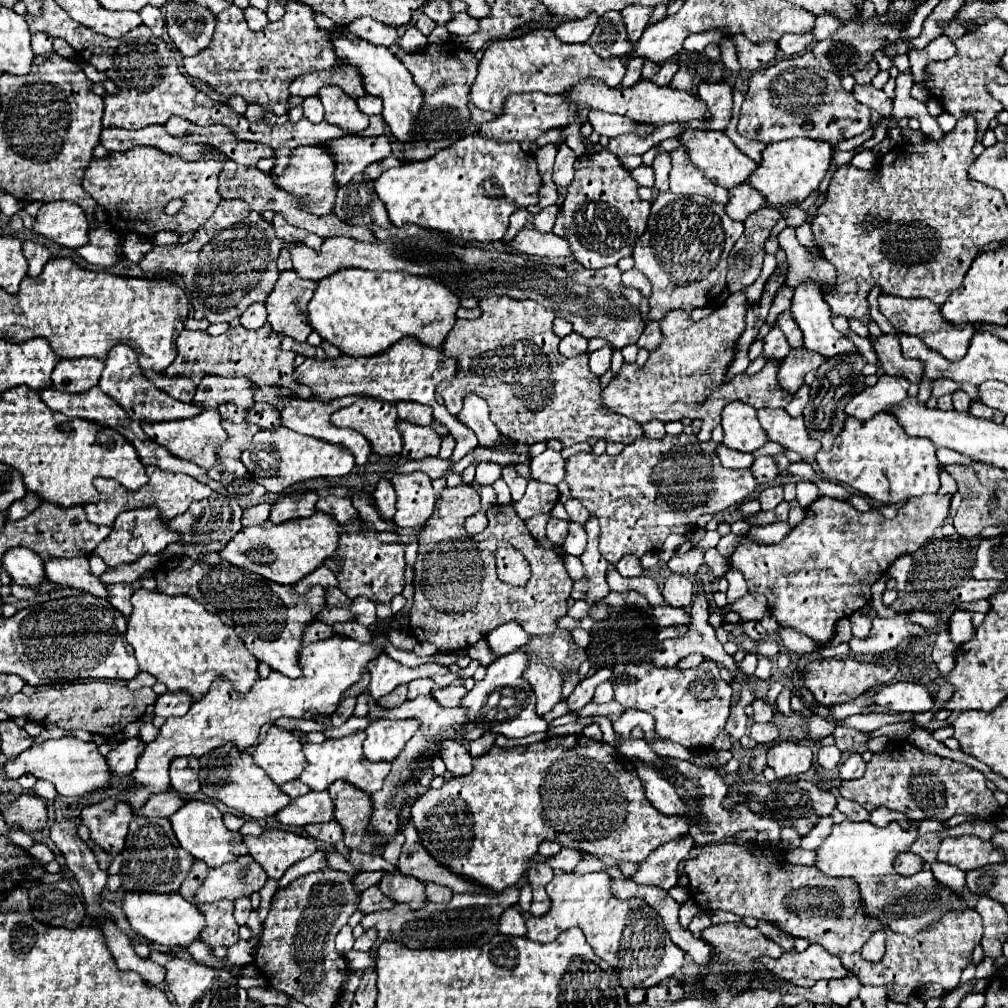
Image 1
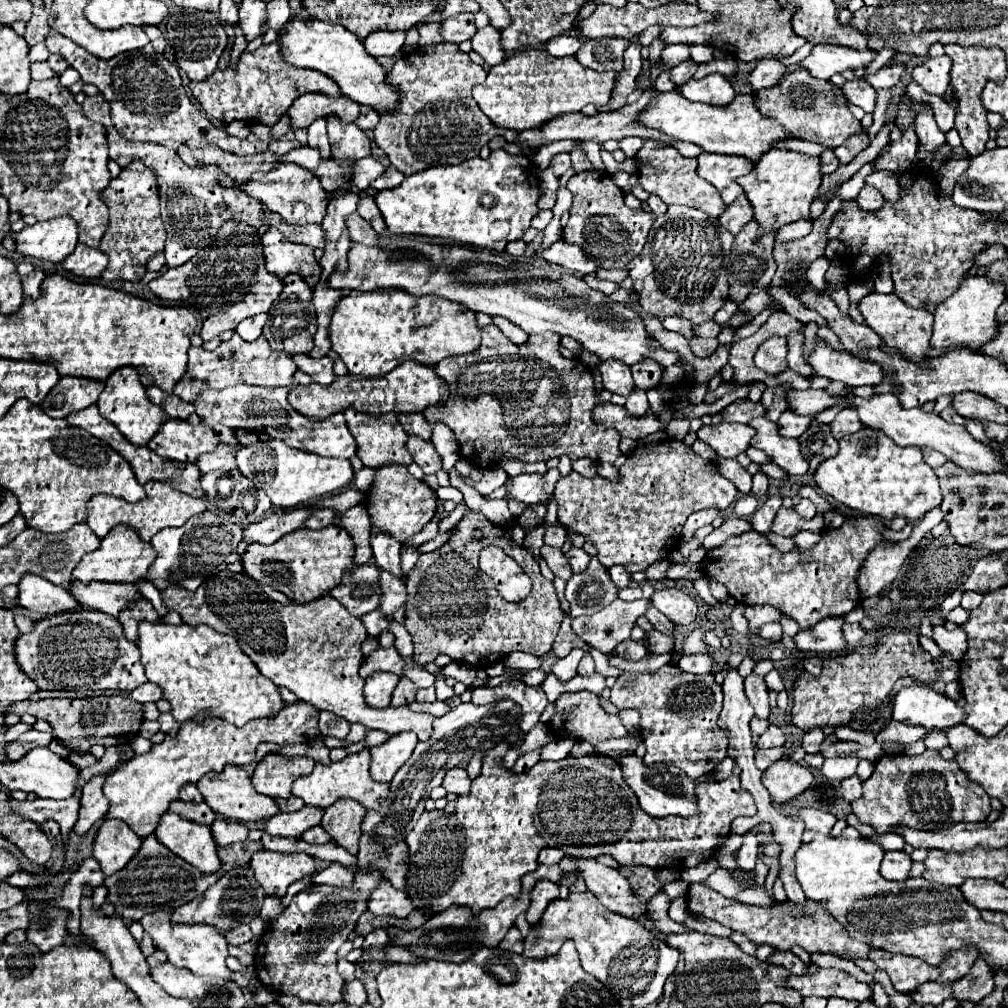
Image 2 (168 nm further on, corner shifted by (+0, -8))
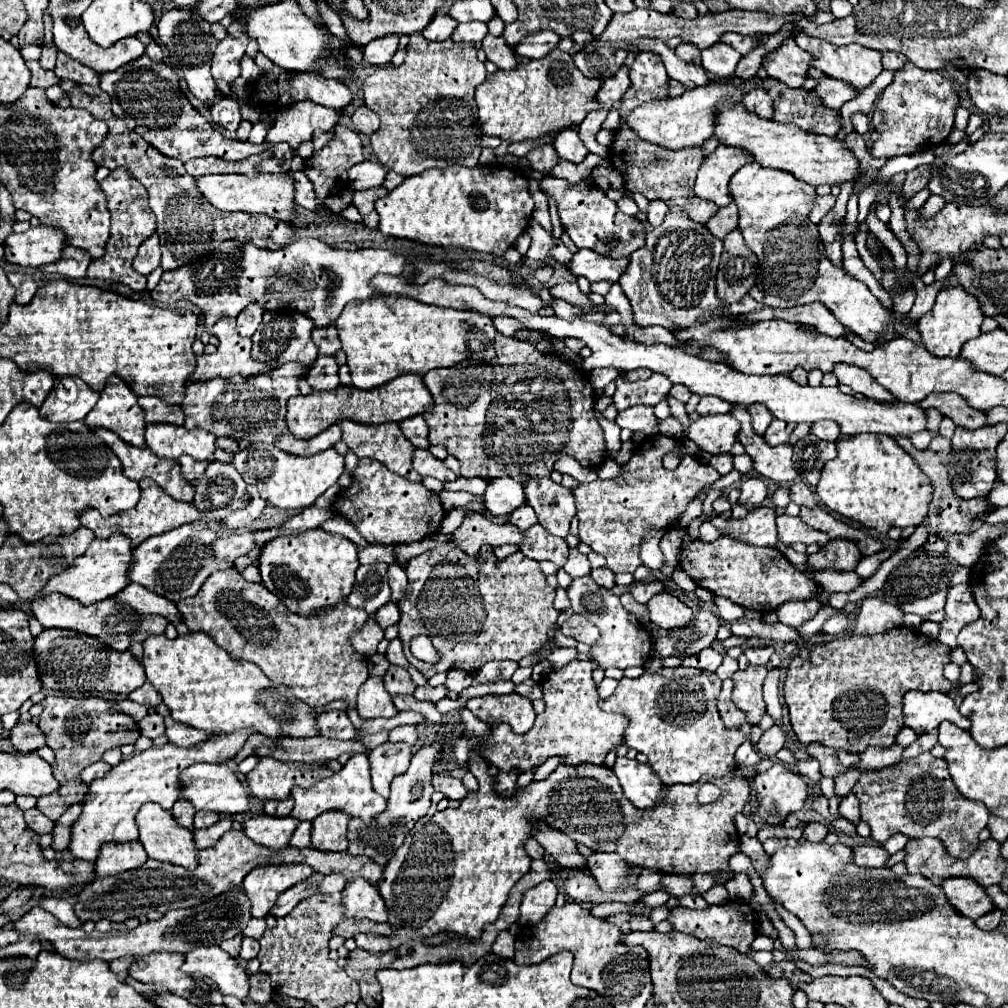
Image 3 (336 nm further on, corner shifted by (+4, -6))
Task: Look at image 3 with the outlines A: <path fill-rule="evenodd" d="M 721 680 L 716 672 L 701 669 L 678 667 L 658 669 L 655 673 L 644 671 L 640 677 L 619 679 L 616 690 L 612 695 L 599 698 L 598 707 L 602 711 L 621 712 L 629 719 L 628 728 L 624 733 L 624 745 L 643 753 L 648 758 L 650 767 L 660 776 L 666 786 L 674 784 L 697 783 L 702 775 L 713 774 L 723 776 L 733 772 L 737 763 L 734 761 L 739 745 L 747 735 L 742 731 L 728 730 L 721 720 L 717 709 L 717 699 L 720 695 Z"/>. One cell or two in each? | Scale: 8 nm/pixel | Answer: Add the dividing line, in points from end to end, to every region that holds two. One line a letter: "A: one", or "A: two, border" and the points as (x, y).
A: one

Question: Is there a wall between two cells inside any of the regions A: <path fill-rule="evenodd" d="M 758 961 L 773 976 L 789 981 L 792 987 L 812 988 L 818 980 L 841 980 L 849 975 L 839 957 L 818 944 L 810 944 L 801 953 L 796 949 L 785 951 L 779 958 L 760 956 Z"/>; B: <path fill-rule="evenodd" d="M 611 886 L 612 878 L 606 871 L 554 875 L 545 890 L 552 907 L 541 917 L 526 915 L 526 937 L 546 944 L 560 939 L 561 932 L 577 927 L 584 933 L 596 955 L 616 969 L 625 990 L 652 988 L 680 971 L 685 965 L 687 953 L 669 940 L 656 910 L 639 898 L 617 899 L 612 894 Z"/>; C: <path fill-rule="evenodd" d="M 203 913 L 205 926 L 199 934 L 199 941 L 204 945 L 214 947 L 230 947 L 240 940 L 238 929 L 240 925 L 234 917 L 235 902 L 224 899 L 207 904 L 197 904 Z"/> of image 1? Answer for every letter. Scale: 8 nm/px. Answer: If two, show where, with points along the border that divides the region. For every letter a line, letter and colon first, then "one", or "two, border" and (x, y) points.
A: one
B: one
C: one

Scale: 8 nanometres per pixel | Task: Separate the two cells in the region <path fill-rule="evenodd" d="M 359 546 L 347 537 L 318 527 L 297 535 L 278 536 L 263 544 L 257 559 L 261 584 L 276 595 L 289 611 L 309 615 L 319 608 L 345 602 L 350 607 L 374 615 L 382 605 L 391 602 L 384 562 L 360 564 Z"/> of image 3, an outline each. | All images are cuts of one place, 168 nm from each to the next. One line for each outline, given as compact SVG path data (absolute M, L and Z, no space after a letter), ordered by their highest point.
M318 527L297 535L278 536L269 540L260 549L257 567L262 577L261 584L282 600L289 611L306 616L319 611L319 608L335 606L337 603L343 602L343 599L349 595L352 585L355 583L356 570L360 565L358 553L359 546L356 546L347 537L329 533Z
M384 562L360 564L355 583L343 602L355 609L374 615L382 605L391 602L391 590L387 578L388 565Z

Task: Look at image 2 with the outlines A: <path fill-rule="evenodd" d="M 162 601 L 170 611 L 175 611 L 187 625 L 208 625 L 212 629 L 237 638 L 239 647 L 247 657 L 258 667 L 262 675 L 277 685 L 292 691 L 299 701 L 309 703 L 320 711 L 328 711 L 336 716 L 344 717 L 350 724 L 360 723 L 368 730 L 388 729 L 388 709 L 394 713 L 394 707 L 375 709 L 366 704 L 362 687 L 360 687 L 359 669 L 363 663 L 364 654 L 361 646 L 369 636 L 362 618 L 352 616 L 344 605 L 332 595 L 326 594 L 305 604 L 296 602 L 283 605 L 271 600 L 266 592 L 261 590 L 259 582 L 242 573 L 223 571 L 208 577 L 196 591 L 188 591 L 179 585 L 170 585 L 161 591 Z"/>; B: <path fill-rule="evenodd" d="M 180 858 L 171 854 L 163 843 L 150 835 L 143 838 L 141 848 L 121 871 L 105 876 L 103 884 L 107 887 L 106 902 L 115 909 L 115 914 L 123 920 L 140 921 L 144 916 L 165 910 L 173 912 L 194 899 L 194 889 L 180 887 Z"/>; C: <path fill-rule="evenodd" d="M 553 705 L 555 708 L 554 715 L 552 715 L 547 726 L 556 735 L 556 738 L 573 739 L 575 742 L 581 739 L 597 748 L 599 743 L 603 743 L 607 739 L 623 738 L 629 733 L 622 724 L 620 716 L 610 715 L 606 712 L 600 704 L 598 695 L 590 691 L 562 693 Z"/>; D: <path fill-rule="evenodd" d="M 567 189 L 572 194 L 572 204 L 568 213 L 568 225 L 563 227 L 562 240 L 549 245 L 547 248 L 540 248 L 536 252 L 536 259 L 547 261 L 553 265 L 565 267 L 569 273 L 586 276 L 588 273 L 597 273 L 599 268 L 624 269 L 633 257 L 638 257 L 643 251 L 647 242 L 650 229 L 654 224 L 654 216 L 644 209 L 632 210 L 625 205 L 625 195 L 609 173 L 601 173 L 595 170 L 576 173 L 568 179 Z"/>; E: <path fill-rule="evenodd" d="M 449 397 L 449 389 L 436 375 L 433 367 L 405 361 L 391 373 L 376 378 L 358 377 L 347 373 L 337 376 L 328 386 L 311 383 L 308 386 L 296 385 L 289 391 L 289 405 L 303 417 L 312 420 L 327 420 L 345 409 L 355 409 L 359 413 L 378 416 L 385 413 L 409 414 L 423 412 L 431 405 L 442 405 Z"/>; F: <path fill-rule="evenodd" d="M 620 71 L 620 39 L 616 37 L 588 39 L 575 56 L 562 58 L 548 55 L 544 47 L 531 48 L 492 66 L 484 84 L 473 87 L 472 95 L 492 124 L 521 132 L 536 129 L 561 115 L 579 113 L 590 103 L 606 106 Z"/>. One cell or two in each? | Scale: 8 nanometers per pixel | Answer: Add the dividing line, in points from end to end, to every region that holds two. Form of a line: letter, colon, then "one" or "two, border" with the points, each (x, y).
A: one
B: one
C: one
D: two, border (562, 240), (575, 244), (599, 267)
E: one
F: two, border (575, 56), (581, 64), (593, 70), (613, 70), (616, 72)

